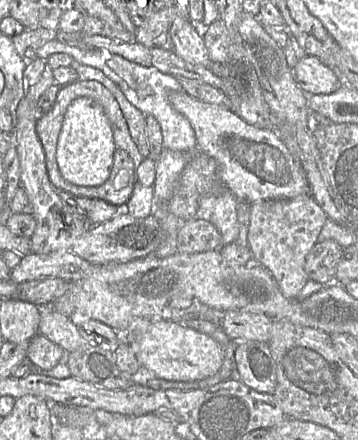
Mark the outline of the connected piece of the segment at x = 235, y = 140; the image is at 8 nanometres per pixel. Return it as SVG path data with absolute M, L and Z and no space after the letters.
M184 90L172 92L168 100L190 121L197 150L216 160L219 179L238 200L252 203L261 199L292 199L310 194L302 163L294 158L274 128L250 125L233 110L203 102Z

